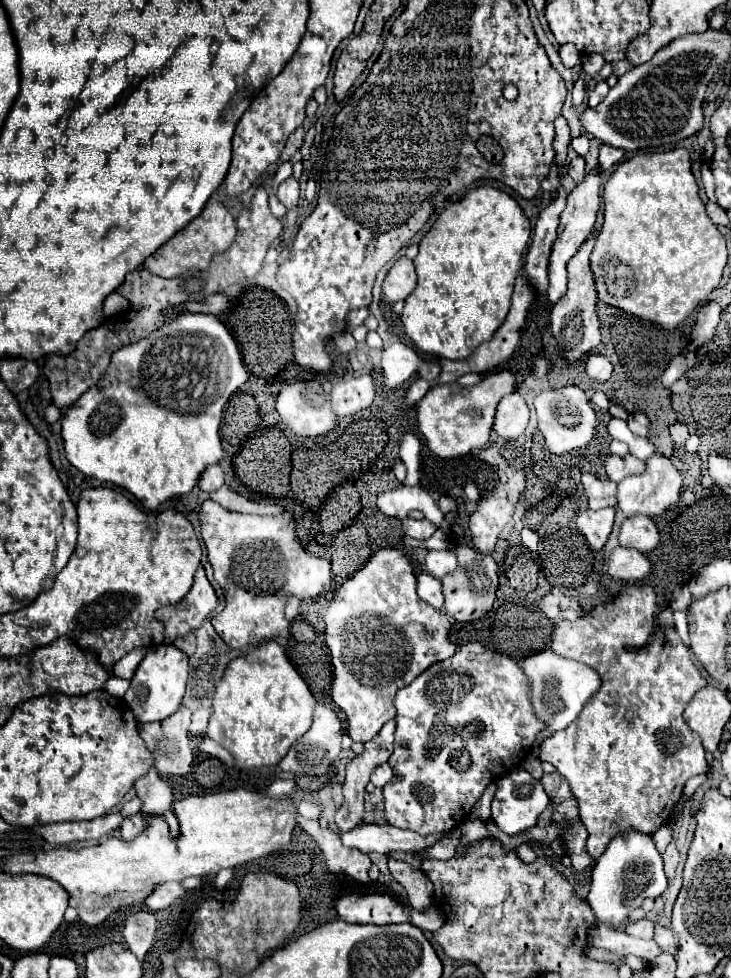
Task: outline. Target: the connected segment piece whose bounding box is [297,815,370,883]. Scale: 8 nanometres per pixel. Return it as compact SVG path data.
M299 815L297 822L303 831L316 839L316 843L320 843L326 865L332 873L344 873L344 875L350 875L362 883L368 883L368 869L370 869L368 855L364 855L356 849L344 847L340 843L338 833L332 829L322 829L318 821Z

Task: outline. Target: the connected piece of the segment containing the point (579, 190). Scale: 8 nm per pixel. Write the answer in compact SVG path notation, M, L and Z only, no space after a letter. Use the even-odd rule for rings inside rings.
M596 171L596 173L588 175L580 185L574 187L574 191L568 195L566 209L560 213L558 239L552 245L550 263L548 263L548 291L546 291L548 301L558 301L566 293L566 283L568 283L566 263L580 249L580 245L588 239L588 235L592 233L596 213L598 213L598 205L600 205L600 177L598 177L598 171Z

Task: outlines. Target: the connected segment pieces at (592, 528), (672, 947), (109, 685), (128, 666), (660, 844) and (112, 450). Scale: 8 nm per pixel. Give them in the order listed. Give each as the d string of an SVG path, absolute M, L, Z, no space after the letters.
M606 507L597 511L588 509L578 517L576 531L580 531L580 537L592 551L602 551L611 534L615 513L614 507Z
M656 925L656 935L654 935L654 941L660 945L660 949L664 949L666 953L674 955L676 953L676 939L674 939L674 933L662 925Z
M110 676L104 684L104 690L106 690L110 695L122 697L129 686L129 680L122 680L116 676Z
M136 647L136 651L130 651L126 657L122 657L116 665L114 665L114 675L130 679L136 671L136 667L140 665L140 661L144 659L144 655L148 653L148 647Z
M664 825L660 827L654 835L652 835L654 843L656 843L656 849L660 849L660 853L664 853L664 849L668 847L668 843L672 841L672 827L670 825Z
M206 313L180 315L180 319L172 321L170 325L164 325L162 329L158 329L152 335L140 339L138 343L130 343L130 345L118 349L112 355L110 367L100 377L100 381L96 385L92 385L84 395L80 395L80 399L76 403L72 403L72 407L66 409L64 419L62 419L62 437L64 437L66 457L84 475L94 477L94 479L104 481L104 483L114 483L118 487L124 487L126 491L130 491L142 503L144 509L156 511L164 501L188 495L196 487L196 483L198 483L200 475L204 473L204 469L208 469L210 465L216 465L222 459L224 451L222 451L222 441L220 441L220 423L222 423L224 407L230 401L230 397L246 383L246 379L248 379L248 369L242 361L242 351L240 351L236 339L232 337L232 331L224 325L222 317L206 315Z

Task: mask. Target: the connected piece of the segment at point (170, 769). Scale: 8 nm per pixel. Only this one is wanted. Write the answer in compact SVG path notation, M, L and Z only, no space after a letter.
M180 707L174 715L156 723L142 723L140 737L146 741L162 775L186 775L192 765L190 749L190 711Z

